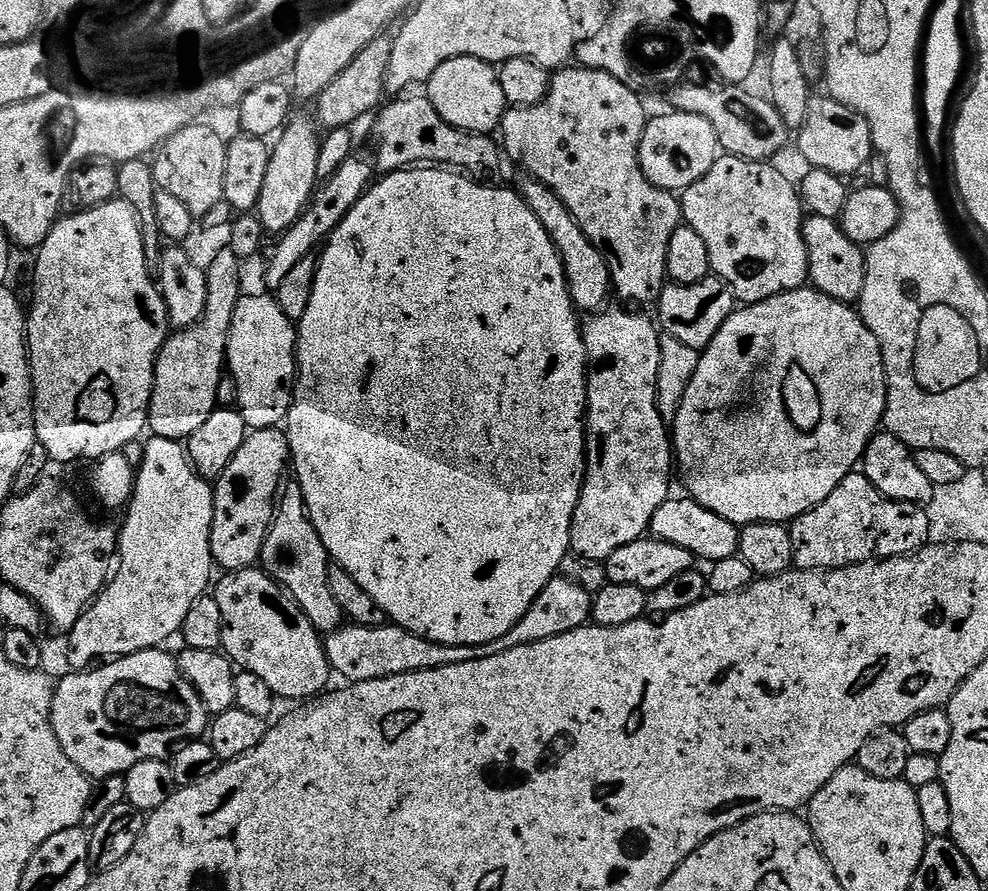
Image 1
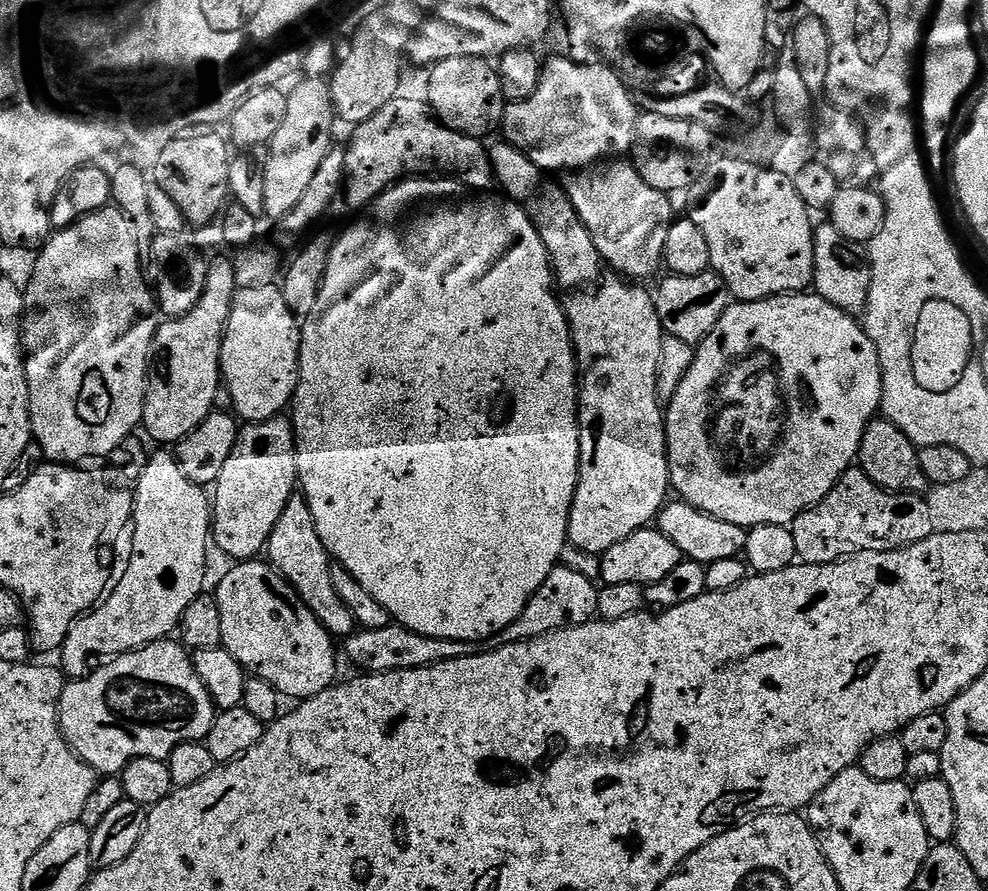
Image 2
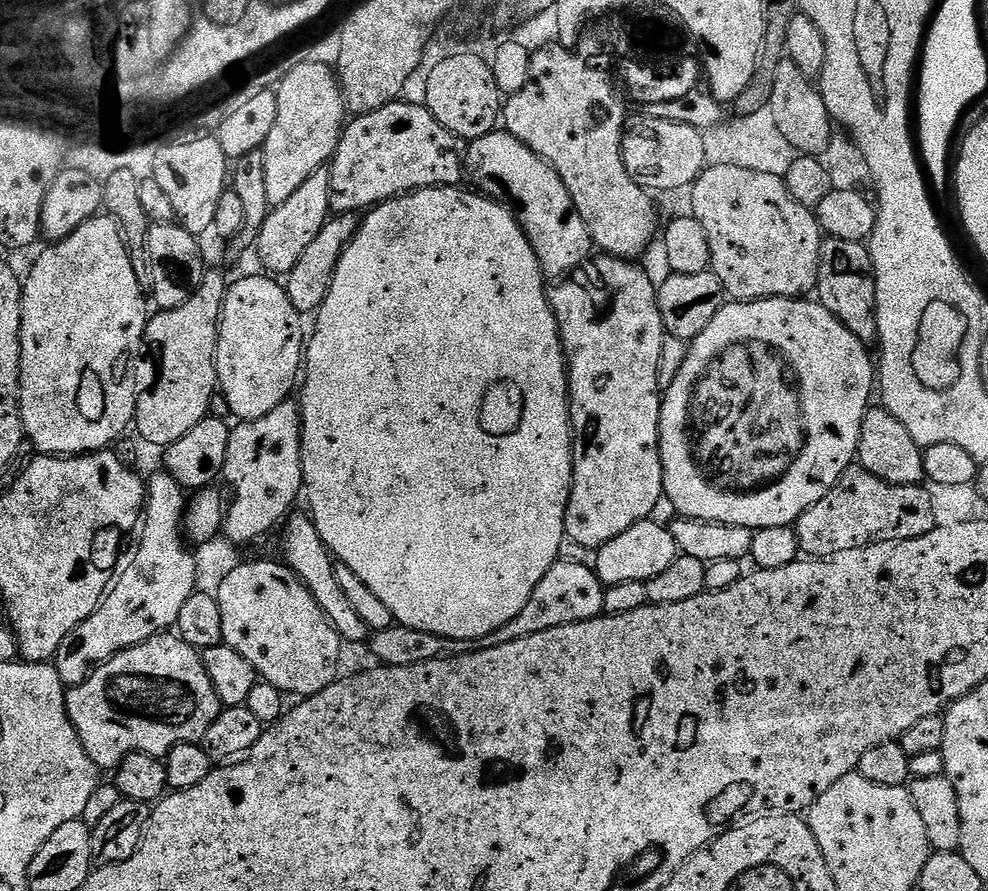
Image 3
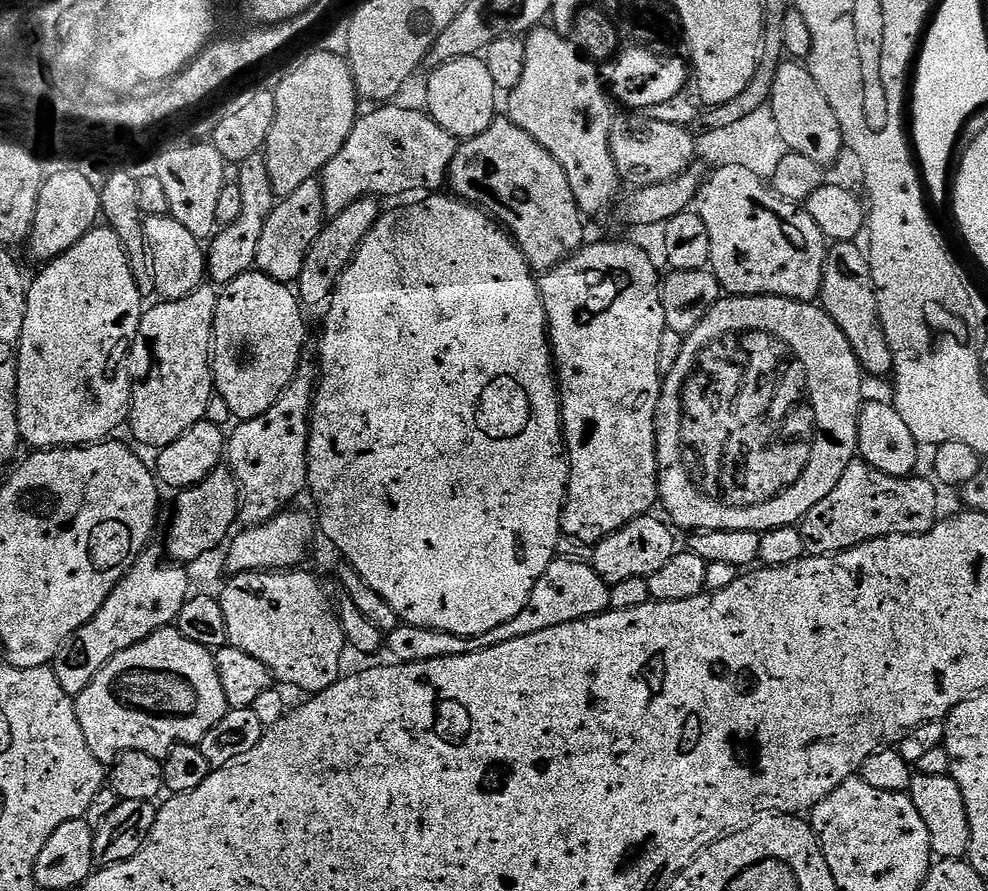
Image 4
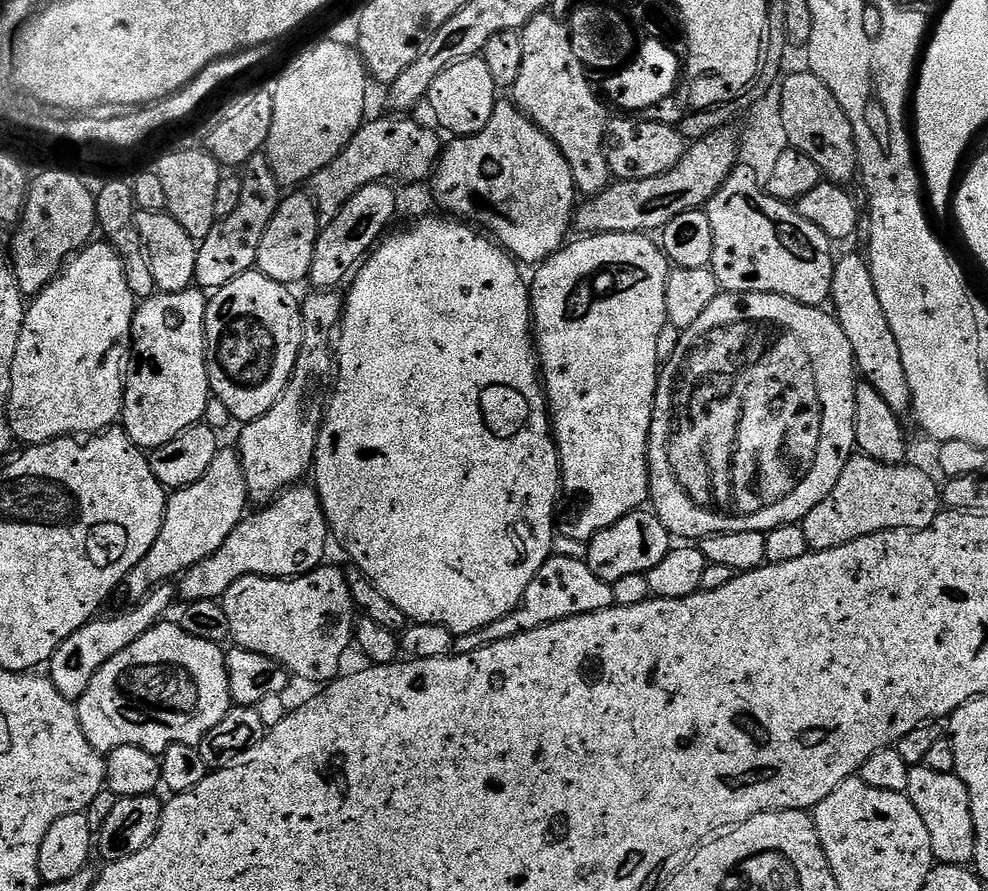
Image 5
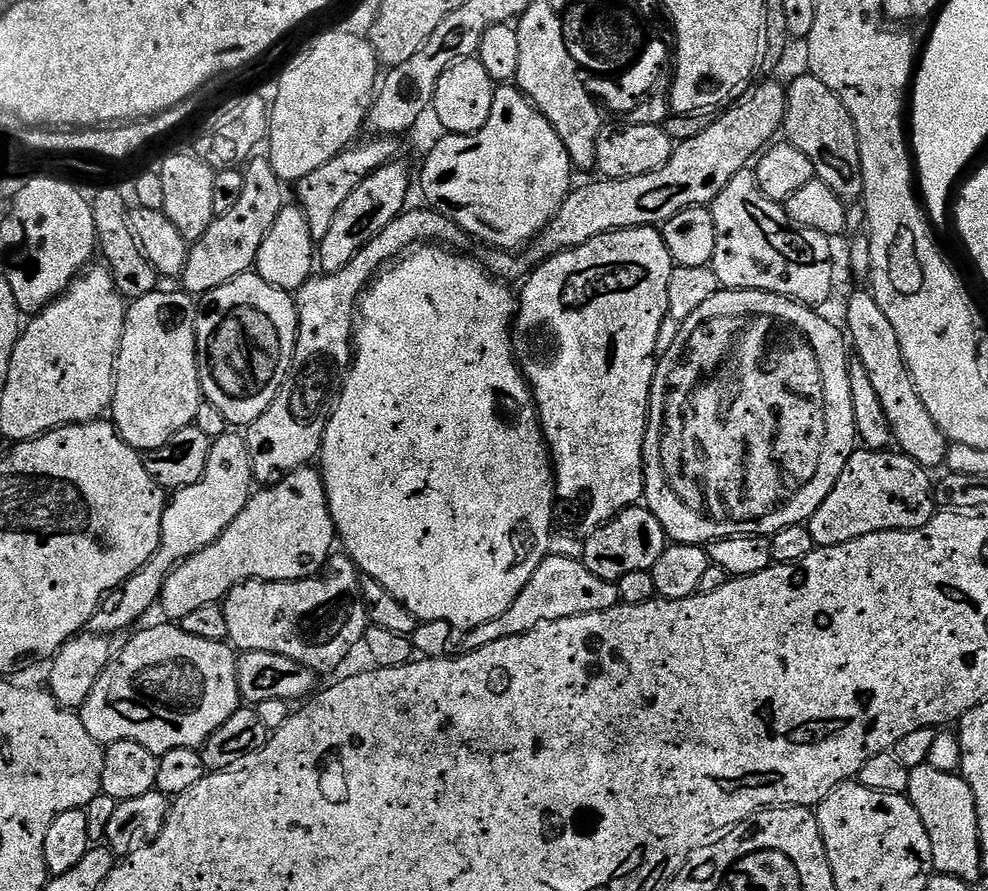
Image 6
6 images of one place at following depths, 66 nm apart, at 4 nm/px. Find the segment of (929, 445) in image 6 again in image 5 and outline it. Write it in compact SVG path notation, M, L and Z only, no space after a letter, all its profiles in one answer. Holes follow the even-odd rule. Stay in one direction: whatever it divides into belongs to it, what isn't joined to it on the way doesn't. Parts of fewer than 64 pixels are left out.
M844 256L834 263L832 275L831 307L834 309L836 320L842 326L842 334L850 342L850 350L856 359L856 371L862 377L863 383L874 386L882 398L886 398L886 406L897 414L904 414L911 409L912 395L906 382L906 370L902 370L902 350L898 350L898 341L894 339L894 330L890 330L890 322L886 322L886 314L882 314L882 302L878 302L878 290L874 290L872 271L868 269L867 259L860 256Z

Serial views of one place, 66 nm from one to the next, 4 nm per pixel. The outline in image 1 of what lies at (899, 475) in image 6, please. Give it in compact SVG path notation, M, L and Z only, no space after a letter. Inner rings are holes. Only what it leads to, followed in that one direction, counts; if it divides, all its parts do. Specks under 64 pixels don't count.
M857 470L834 486L834 494L826 502L791 521L792 562L803 571L822 572L867 560L908 556L929 543L929 530L928 514L921 505L886 498Z

